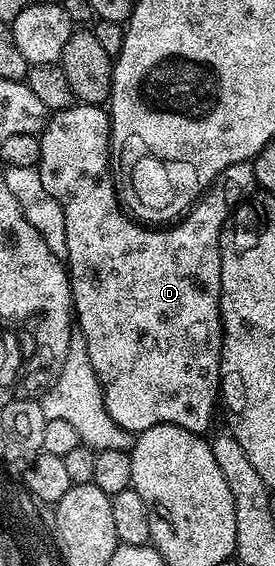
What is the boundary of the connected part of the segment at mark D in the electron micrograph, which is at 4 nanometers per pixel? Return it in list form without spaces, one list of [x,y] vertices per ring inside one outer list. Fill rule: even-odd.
[[[77,102],[71,107],[67,107],[65,111],[55,112],[49,118],[48,124],[44,126],[44,130],[40,132],[40,144],[42,145],[42,157],[40,158],[40,166],[38,168],[40,176],[42,177],[42,185],[46,189],[46,193],[50,193],[50,197],[54,197],[54,201],[58,201],[58,205],[62,205],[62,213],[66,217],[66,253],[68,254],[66,260],[66,266],[70,276],[70,282],[72,285],[72,306],[74,308],[74,318],[76,317],[78,324],[78,330],[82,333],[82,337],[86,341],[86,353],[90,357],[90,365],[94,369],[94,373],[98,377],[100,382],[101,393],[104,395],[104,405],[106,407],[106,413],[110,413],[110,417],[113,421],[124,431],[129,433],[139,433],[150,429],[154,425],[159,423],[169,423],[170,425],[178,425],[182,429],[186,429],[190,433],[195,435],[204,435],[207,432],[207,427],[212,423],[212,414],[215,413],[218,403],[218,392],[220,390],[220,350],[224,344],[224,325],[220,322],[220,244],[222,242],[222,232],[225,230],[224,222],[228,219],[228,214],[235,209],[236,206],[239,208],[241,204],[245,202],[244,198],[251,193],[252,190],[257,190],[258,184],[256,181],[256,174],[252,168],[251,162],[246,163],[235,163],[230,165],[226,169],[222,169],[222,173],[216,180],[208,187],[208,190],[196,200],[188,209],[187,215],[183,219],[171,224],[171,225],[141,225],[135,218],[127,219],[125,208],[122,206],[119,198],[116,185],[114,182],[114,171],[110,166],[110,160],[112,158],[112,130],[110,129],[110,121],[108,120],[108,112],[103,106],[95,103],[82,103]]]

